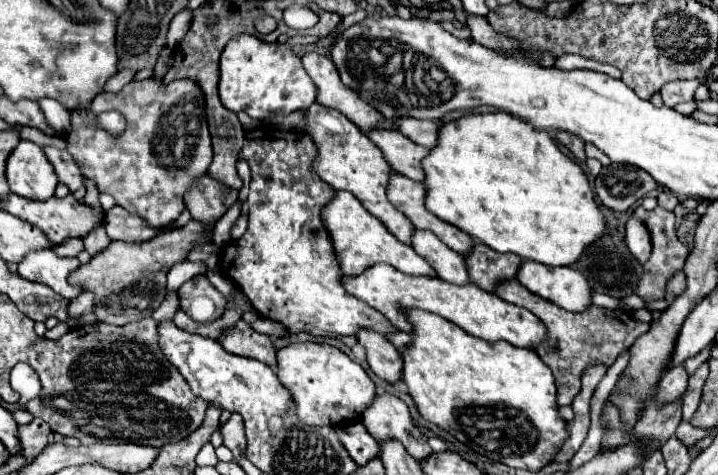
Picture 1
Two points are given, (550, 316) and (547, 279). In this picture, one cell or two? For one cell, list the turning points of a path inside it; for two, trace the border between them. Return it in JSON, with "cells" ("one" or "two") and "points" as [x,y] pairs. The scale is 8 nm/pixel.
{"cells":"two","points":[[516,279],[529,292],[538,294],[541,298],[553,302],[553,304],[560,306],[563,310],[584,312],[587,308],[594,305]]}

